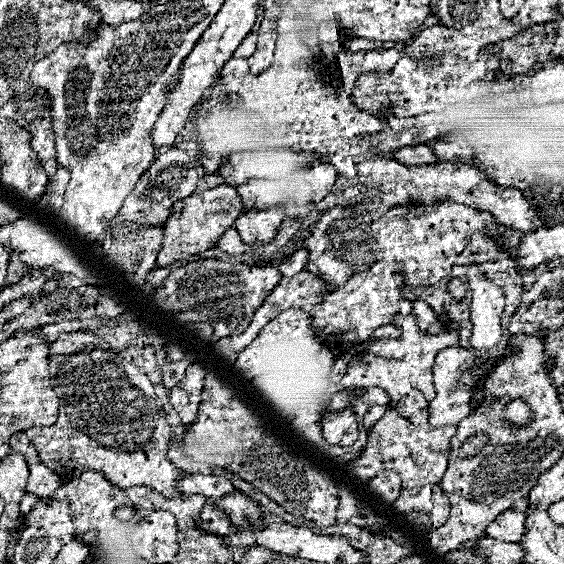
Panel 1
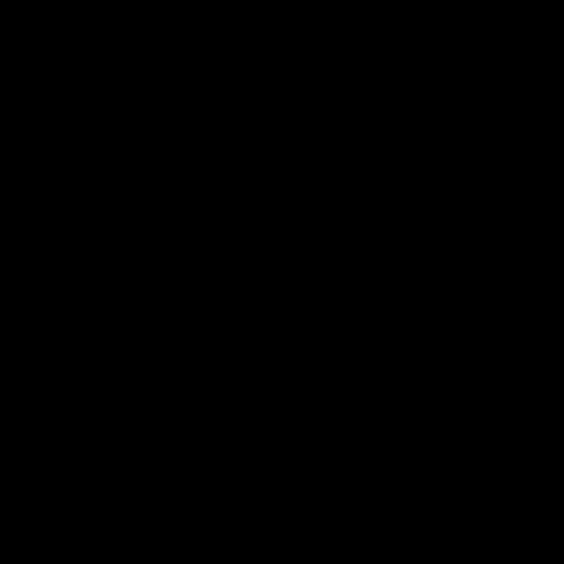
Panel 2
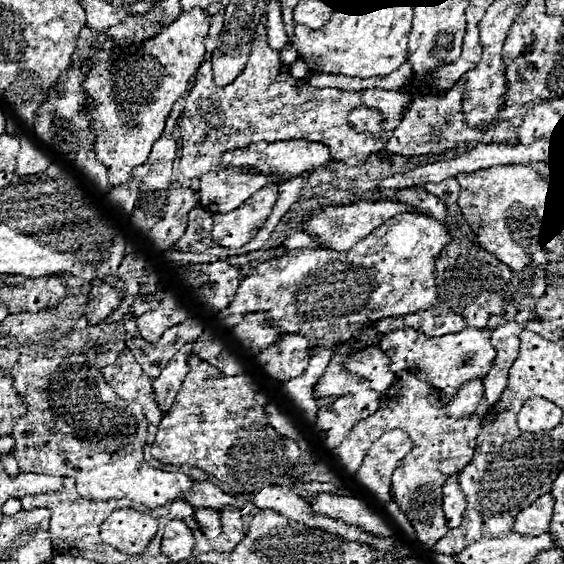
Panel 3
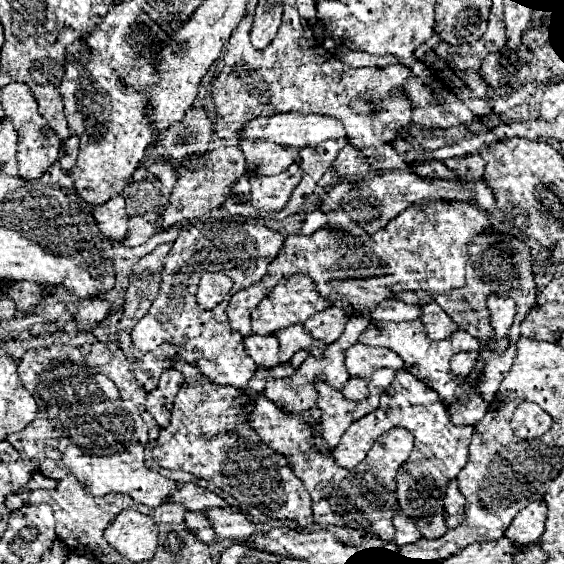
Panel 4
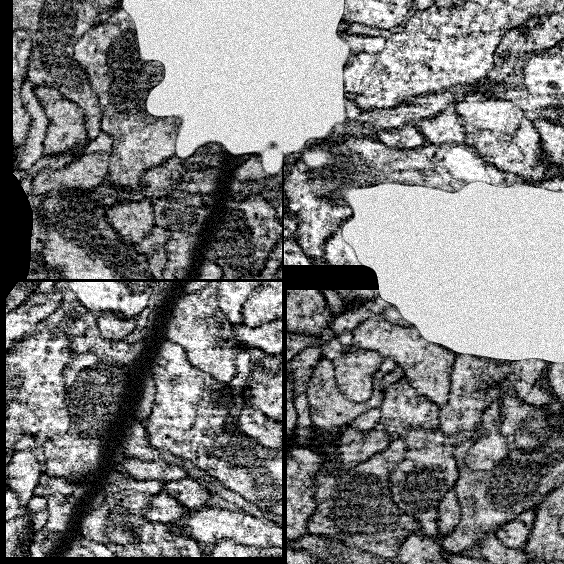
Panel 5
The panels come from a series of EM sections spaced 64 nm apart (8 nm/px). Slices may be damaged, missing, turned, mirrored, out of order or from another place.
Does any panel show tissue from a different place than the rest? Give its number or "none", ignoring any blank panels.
none

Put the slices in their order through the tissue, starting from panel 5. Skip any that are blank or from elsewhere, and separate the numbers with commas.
5, 1, 4, 3

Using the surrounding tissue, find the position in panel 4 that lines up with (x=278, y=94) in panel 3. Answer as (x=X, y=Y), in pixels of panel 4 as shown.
(x=307, y=67)

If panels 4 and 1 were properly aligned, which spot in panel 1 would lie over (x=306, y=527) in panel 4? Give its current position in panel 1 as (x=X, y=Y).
(x=327, y=522)

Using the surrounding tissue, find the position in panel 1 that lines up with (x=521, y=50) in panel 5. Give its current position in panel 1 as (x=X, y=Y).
(x=528, y=62)

